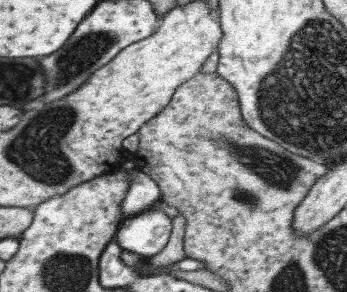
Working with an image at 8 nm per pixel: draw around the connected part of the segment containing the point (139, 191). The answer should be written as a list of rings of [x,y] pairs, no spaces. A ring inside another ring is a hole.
[[[133,169],[129,175],[130,184],[128,190],[124,194],[122,202],[120,202],[120,213],[122,218],[126,218],[136,213],[152,207],[152,205],[160,202],[160,190],[156,182],[150,180],[146,174]]]

